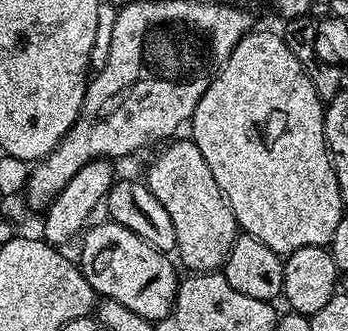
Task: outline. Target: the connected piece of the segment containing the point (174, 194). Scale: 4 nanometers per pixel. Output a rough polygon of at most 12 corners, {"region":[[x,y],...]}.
{"region":[[175,139],[144,183],[176,226],[176,256],[217,272],[240,229],[204,154]]}

